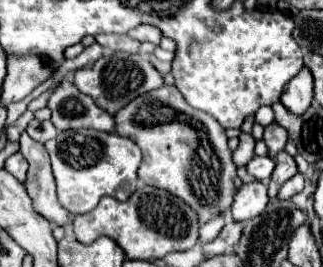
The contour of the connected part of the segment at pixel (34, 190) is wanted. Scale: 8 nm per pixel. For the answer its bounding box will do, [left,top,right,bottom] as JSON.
[19,133,69,225]

